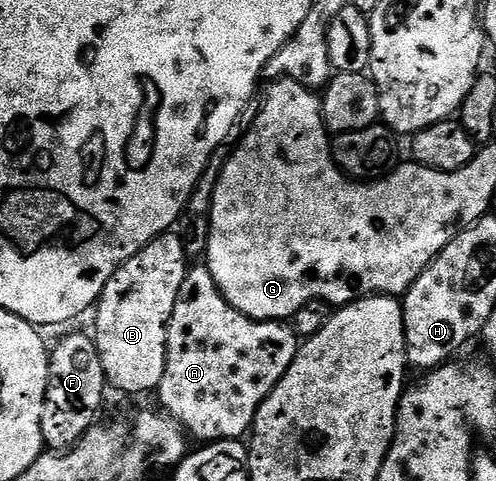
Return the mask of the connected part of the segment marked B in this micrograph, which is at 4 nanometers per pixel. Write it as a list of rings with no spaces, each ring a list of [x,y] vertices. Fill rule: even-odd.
[[[165,233],[159,235],[153,243],[148,243],[134,257],[130,257],[130,261],[121,265],[112,274],[110,281],[106,281],[106,289],[102,289],[100,301],[94,308],[94,338],[109,388],[117,387],[128,395],[144,395],[147,391],[155,392],[159,388],[162,373],[166,369],[168,326],[172,320],[174,305],[178,301],[178,289],[182,289],[182,281],[189,266],[188,251],[184,248],[183,241],[176,233]]]

